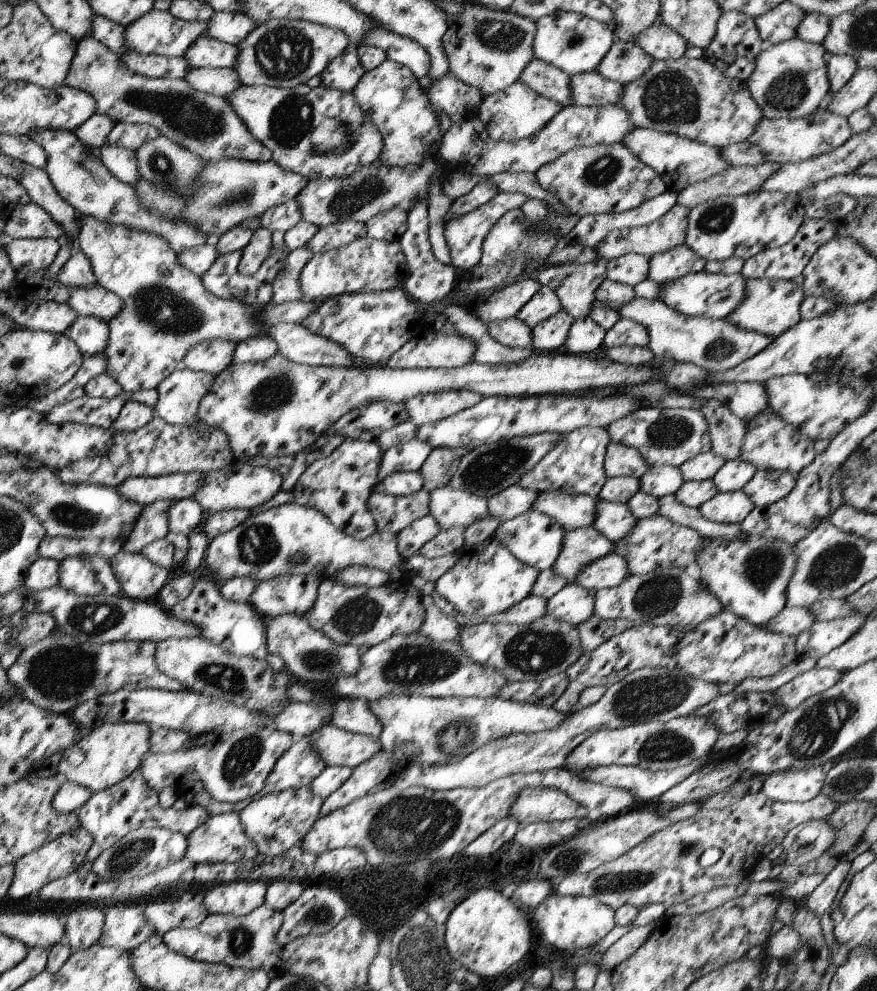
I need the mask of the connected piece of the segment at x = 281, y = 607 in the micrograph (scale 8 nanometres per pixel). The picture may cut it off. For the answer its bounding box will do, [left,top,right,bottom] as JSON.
[248,575,319,618]

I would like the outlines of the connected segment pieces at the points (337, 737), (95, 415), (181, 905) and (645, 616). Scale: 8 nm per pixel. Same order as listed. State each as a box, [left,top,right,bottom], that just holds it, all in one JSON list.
[[311,723,380,769],[44,389,157,429],[143,894,208,934],[593,564,723,636]]

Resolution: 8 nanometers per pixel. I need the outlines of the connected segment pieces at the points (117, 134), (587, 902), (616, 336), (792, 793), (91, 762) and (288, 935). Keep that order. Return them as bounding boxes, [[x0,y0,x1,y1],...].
[[106,122,159,152],[528,893,616,952],[601,317,648,351],[760,766,826,802],[57,722,151,794],[275,885,345,946]]

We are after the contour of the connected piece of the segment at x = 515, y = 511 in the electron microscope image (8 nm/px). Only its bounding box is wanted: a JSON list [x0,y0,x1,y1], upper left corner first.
[487,484,535,523]

